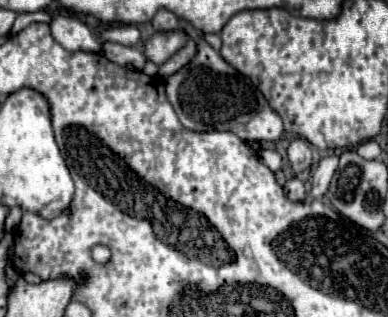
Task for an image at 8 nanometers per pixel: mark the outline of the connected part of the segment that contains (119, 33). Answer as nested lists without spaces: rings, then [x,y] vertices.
[[[122,25],[111,27],[100,34],[102,43],[111,41],[126,46],[133,46],[140,41],[140,31],[136,26]]]

